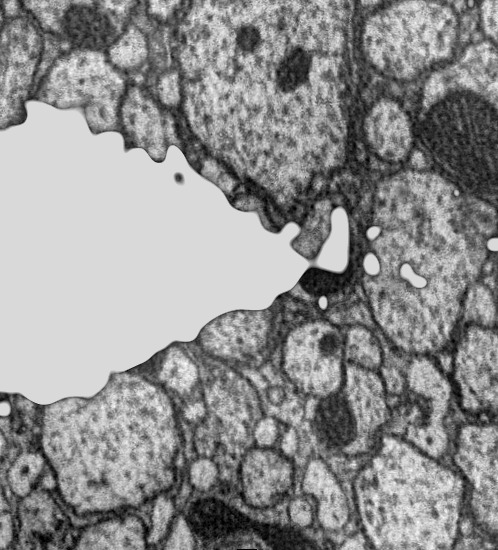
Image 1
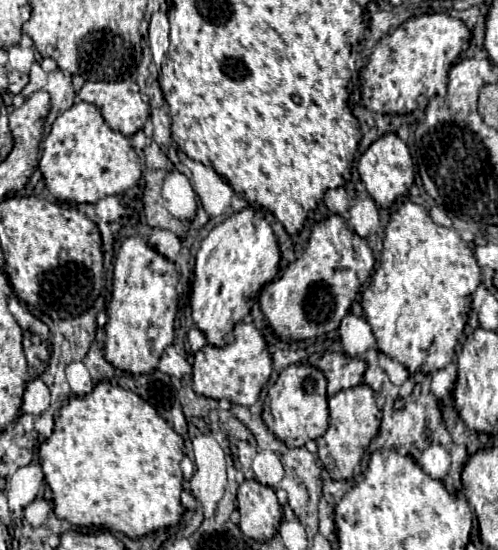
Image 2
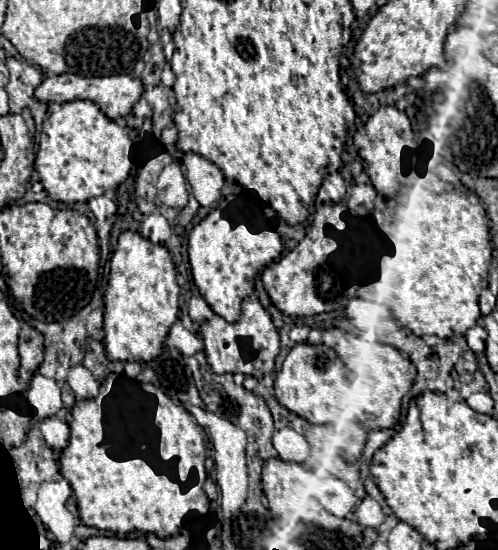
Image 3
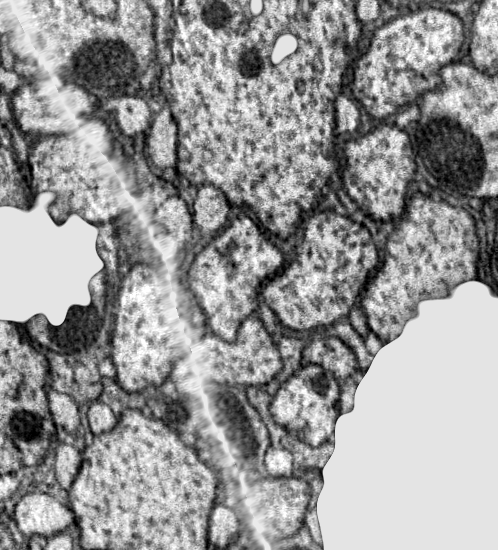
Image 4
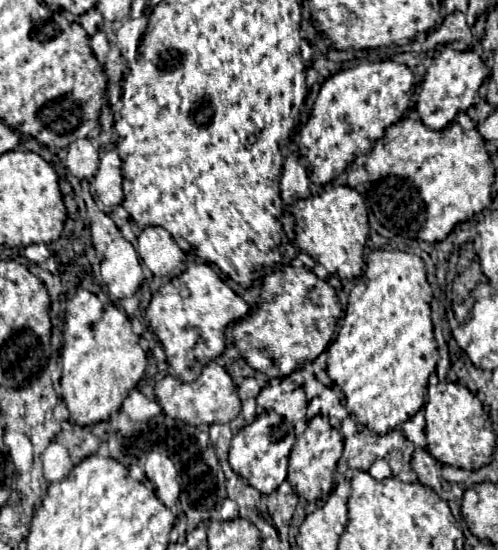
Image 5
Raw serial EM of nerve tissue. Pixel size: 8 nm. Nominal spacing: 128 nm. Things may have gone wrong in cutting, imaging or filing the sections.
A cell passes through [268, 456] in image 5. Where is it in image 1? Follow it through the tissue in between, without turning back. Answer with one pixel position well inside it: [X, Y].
[315, 352]

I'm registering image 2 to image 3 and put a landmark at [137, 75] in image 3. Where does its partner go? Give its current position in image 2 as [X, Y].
[134, 87]

